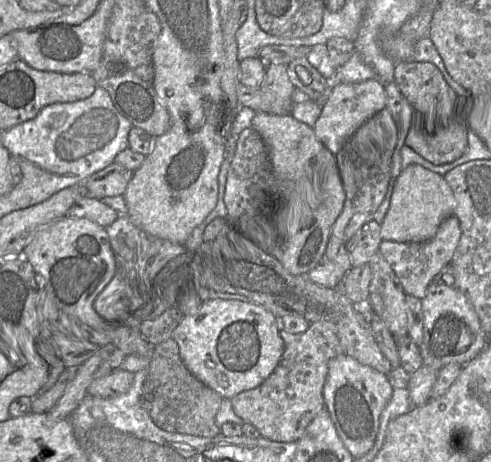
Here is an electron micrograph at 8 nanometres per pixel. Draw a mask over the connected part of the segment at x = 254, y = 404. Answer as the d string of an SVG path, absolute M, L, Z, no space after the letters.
M281 321L278 325L284 341L283 355L267 379L259 386L234 395L233 411L245 422L252 424L261 437L272 441L298 441L312 419L325 407L323 387L330 359L343 354L335 326L329 321L310 323L302 333L287 332Z

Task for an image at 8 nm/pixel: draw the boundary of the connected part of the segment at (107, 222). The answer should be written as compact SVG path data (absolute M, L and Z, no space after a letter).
M83 195L68 210L67 217L72 219L86 218L108 229L121 217L114 209L103 201L88 195Z

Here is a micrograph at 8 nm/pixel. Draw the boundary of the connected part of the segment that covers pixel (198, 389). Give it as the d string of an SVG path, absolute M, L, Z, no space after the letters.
M167 337L155 345L148 366L148 375L143 384L141 405L160 429L173 433L213 437L221 432L215 423L215 416L222 399L216 391L188 370L173 337Z

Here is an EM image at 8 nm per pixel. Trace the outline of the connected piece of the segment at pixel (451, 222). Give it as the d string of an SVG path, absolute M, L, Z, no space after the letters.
M453 214L439 226L435 236L426 242L394 242L382 240L379 252L391 266L406 294L421 300L425 297L432 279L449 263L461 237L458 218Z

